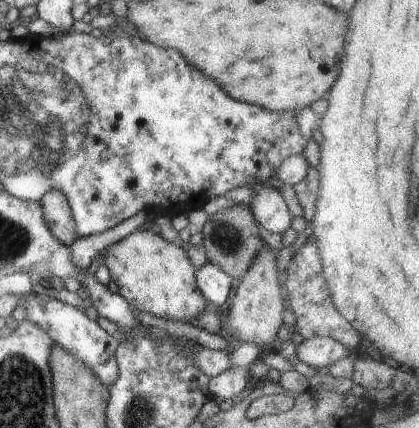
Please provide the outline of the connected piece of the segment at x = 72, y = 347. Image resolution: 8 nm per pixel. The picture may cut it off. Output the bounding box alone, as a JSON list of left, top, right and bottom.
[14,289,120,388]

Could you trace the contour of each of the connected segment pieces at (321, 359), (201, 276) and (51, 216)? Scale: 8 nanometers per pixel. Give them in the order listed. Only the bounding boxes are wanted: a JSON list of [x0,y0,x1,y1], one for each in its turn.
[[298,336,353,367],[196,262,232,309],[39,190,78,245]]

